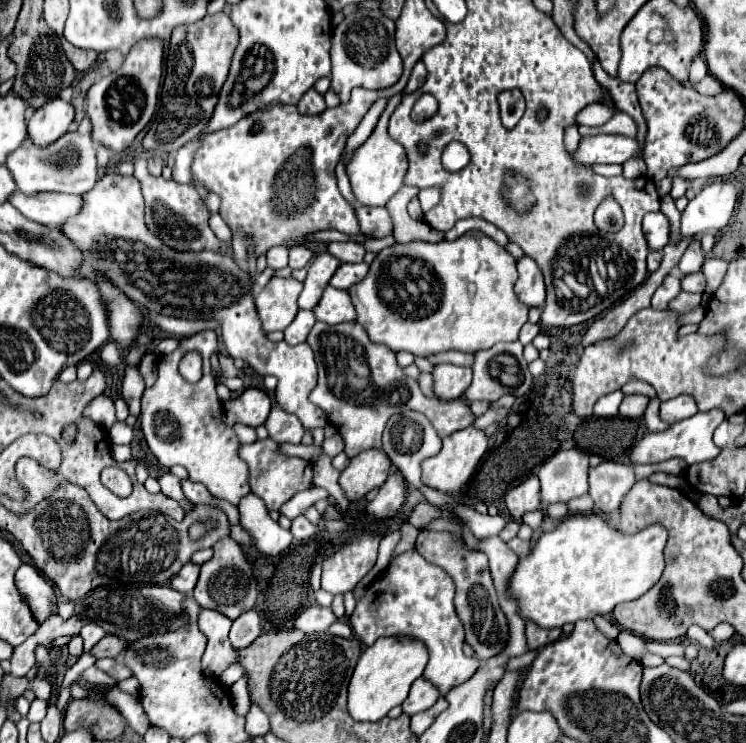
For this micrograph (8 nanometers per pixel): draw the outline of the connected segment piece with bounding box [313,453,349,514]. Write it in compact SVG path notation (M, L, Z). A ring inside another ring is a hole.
M325 453L313 463L315 475L313 475L313 483L317 487L325 487L331 495L331 499L339 505L340 511L345 514L349 507L349 501L345 499L341 487L339 487L339 471L333 469L331 465L331 457L327 457Z

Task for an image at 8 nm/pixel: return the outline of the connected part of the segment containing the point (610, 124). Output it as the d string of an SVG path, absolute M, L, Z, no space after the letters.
M615 109L615 115L605 123L603 127L605 133L613 133L613 135L625 135L625 137L635 137L637 135L637 125L635 121L625 115L623 111Z

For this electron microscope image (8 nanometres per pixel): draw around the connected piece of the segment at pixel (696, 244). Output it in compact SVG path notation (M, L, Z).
M691 239L689 241L689 247L687 251L683 253L681 261L679 261L679 271L683 275L689 275L689 273L695 273L695 271L701 271L701 265L703 265L703 251L701 251L701 241L699 239Z

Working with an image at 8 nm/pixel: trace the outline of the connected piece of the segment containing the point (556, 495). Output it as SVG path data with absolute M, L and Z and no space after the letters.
M577 449L559 451L539 469L543 503L567 503L587 493L589 455Z

